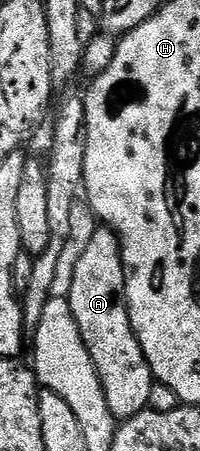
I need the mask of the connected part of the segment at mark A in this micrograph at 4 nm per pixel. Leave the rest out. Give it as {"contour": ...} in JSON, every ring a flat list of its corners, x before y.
{"contour":[[98,226,91,234,86,249,79,254,74,264,68,299,76,318,76,326,80,326,84,346,88,346,88,354,104,386,108,410,112,410,115,420,130,420,136,414,147,411,152,386,156,381,144,350,132,330,126,309,126,267,122,261,122,247,118,235,111,228]]}

